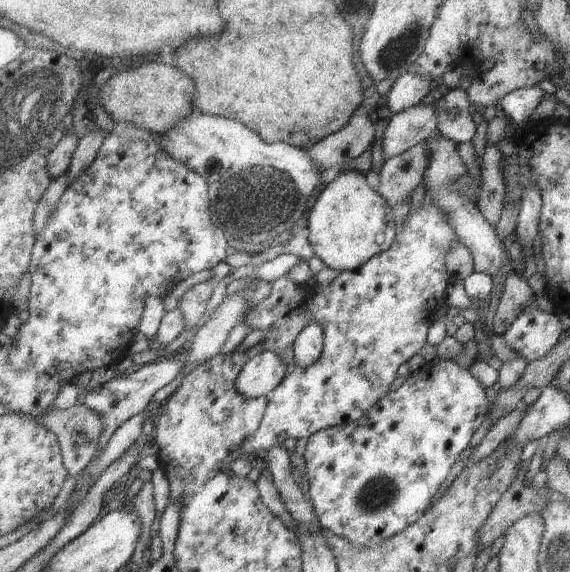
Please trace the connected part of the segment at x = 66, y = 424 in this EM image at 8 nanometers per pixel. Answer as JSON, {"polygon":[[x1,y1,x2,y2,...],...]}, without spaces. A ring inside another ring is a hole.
{"polygon":[[78,404,66,410,53,410,50,414,45,414,42,418,35,420,39,420,44,426,55,432,62,447,64,463,68,473,75,477,92,462,91,459,97,453,99,441,105,433,105,423,103,423,101,415,93,409,89,409,89,407]]}

